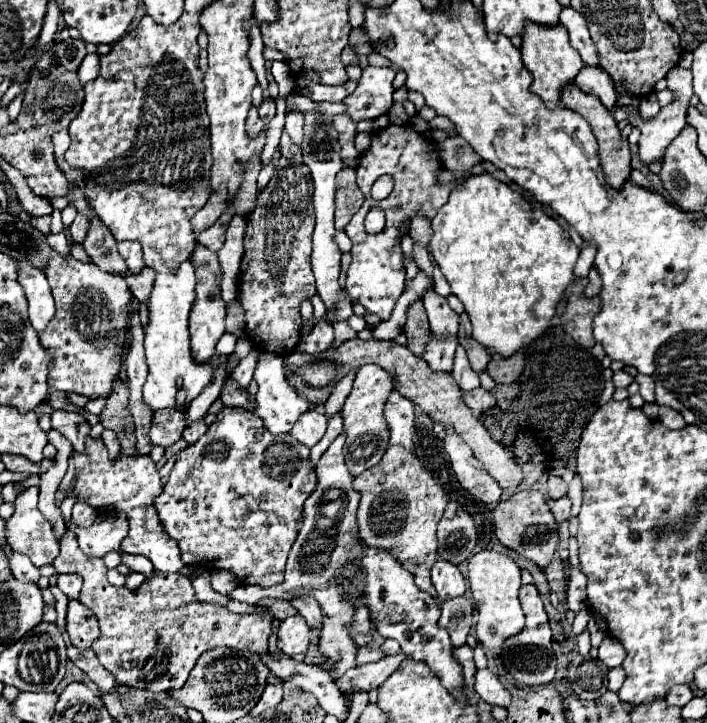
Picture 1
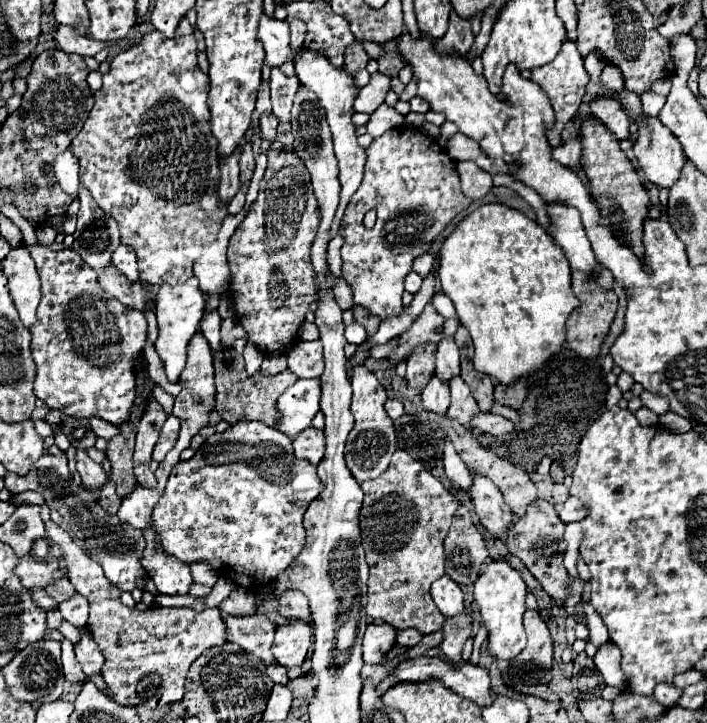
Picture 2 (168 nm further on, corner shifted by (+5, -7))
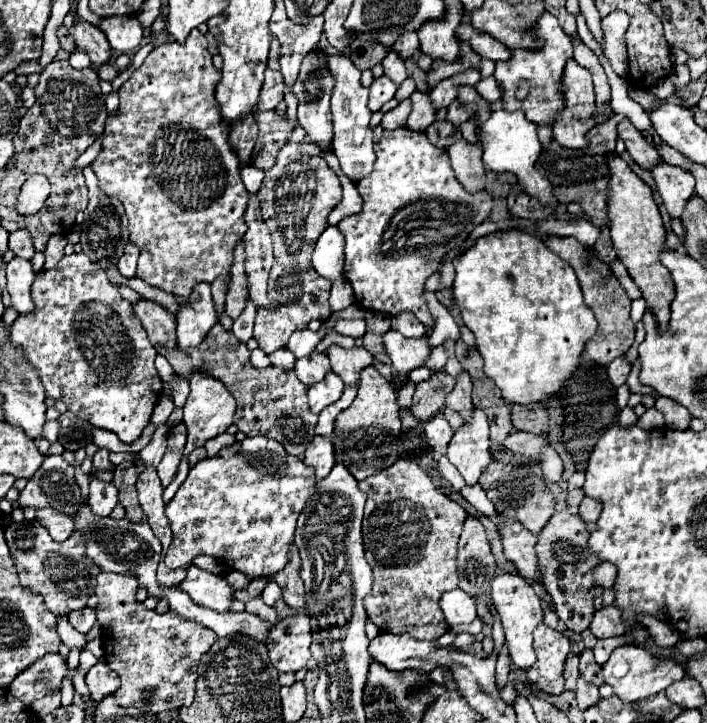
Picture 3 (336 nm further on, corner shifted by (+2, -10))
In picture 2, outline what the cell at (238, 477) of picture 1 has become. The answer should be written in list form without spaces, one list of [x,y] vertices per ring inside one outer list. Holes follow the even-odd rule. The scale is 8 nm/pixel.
[[[241,421],[241,423],[235,423],[231,425],[225,433],[215,433],[213,437],[209,437],[195,453],[193,459],[189,461],[179,461],[179,465],[175,465],[175,469],[171,471],[169,475],[169,481],[167,481],[167,487],[165,487],[165,493],[161,495],[159,503],[155,505],[153,509],[153,527],[159,529],[159,535],[163,537],[163,551],[167,555],[173,555],[181,561],[189,561],[189,563],[195,563],[195,561],[205,561],[205,563],[211,563],[215,567],[215,571],[223,577],[231,577],[237,585],[241,587],[265,587],[269,583],[273,583],[277,579],[277,575],[281,575],[289,565],[291,561],[301,553],[303,549],[303,541],[305,541],[305,529],[303,529],[303,515],[309,507],[309,503],[323,491],[323,483],[319,481],[317,477],[317,471],[311,463],[307,461],[299,461],[295,455],[293,455],[293,445],[291,445],[291,439],[281,433],[279,429],[273,429],[273,427],[267,427],[265,423],[259,423],[259,421]]]

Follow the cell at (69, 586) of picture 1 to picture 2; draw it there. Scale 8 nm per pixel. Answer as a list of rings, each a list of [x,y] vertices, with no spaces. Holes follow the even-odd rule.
[[[75,595],[69,601],[63,601],[59,605],[61,615],[65,617],[65,621],[69,621],[71,625],[83,629],[87,625],[87,613],[89,613],[89,603],[83,595]]]

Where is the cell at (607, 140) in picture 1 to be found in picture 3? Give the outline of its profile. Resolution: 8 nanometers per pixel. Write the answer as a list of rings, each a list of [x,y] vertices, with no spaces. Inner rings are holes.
[[[618,154],[606,156],[606,162],[610,168],[610,188],[606,206],[608,206],[608,228],[614,250],[620,262],[628,268],[632,280],[642,290],[642,296],[648,308],[656,314],[658,324],[666,328],[670,320],[670,302],[674,300],[674,282],[668,268],[664,268],[658,258],[658,252],[664,248],[664,232],[666,232],[658,206],[654,202],[650,186],[642,182],[638,174],[632,172],[632,168]]]

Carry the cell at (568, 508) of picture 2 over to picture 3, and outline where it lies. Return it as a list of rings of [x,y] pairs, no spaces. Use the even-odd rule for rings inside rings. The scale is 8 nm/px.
[[[584,498],[582,504],[578,506],[578,514],[582,516],[582,520],[586,520],[586,524],[594,524],[600,516],[600,510],[602,510],[602,504],[594,498]]]

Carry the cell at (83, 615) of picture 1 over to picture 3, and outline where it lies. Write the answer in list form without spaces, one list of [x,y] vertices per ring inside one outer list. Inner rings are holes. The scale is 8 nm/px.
[[[98,660],[86,674],[86,686],[96,702],[100,702],[104,696],[112,694],[120,684],[118,674],[110,670],[110,666],[104,660]]]

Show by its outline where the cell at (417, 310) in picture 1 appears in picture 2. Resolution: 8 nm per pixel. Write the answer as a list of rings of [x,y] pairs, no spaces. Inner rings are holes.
[[[423,345],[423,349],[415,349],[415,353],[407,361],[407,383],[415,387],[419,393],[425,389],[425,385],[435,375],[435,351],[437,345]]]

